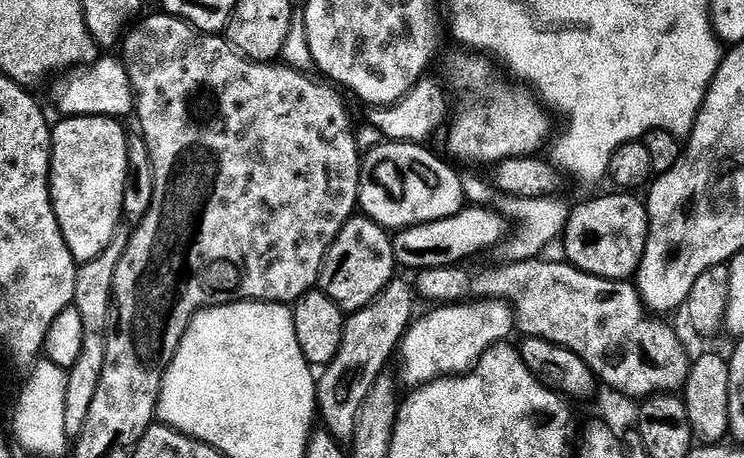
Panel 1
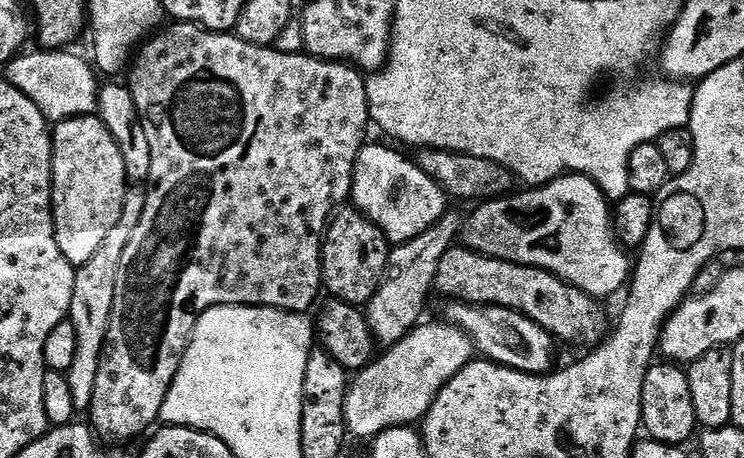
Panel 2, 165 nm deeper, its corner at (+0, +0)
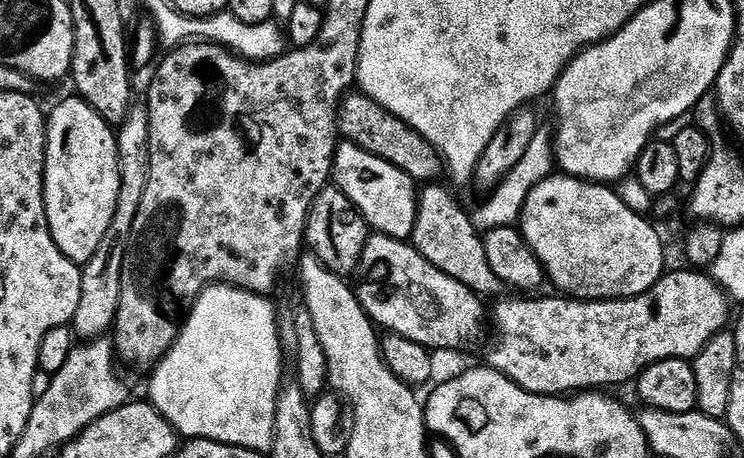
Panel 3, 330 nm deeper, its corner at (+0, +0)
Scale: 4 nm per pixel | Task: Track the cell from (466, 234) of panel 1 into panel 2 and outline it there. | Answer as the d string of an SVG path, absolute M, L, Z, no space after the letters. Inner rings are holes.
M565 174L548 184L520 191L524 192L473 207L476 209L462 224L463 247L496 260L540 268L593 298L612 296L629 283L630 256L628 260L614 235L609 201L589 176Z

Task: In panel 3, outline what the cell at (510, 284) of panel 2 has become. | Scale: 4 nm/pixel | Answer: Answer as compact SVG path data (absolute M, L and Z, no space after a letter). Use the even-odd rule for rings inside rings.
M433 182L419 193L416 201L416 221L410 237L410 243L438 270L450 274L458 282L462 282L467 288L489 298L502 288L498 274L490 270L490 262L486 258L484 241L478 235L472 217L466 211L460 209L460 204L444 188L439 188L439 183Z

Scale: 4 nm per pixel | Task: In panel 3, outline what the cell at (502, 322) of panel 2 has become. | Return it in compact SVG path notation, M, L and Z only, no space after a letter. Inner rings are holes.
M379 234L369 235L362 250L359 276L360 288L358 284L356 296L364 307L364 313L385 333L410 338L410 342L418 342L423 348L437 350L464 348L474 343L484 332L485 301L462 282L450 278L450 274L438 270L438 266L426 262L426 258L422 258L422 254L408 240L395 240Z

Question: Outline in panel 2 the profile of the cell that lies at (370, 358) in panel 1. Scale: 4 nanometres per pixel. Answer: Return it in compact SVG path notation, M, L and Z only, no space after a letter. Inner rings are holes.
M452 210L445 211L444 215L439 216L432 225L422 234L410 238L405 244L397 244L388 253L388 270L384 273L376 292L366 305L366 315L368 325L372 328L372 335L376 337L381 345L391 346L396 344L404 337L407 332L411 332L417 324L421 323L422 306L426 300L428 291L433 291L436 282L436 271L438 262L448 253L448 249L457 243L458 235L462 230L462 216Z

